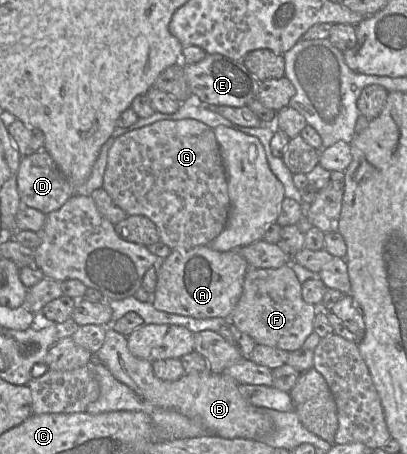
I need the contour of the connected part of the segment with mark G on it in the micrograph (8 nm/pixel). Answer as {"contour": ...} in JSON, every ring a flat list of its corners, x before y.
{"contour":[[195,119,160,120,118,137,108,151,103,189,127,215,143,215,157,227,160,242,171,249,208,245,225,228,230,199,220,147,211,127]]}

